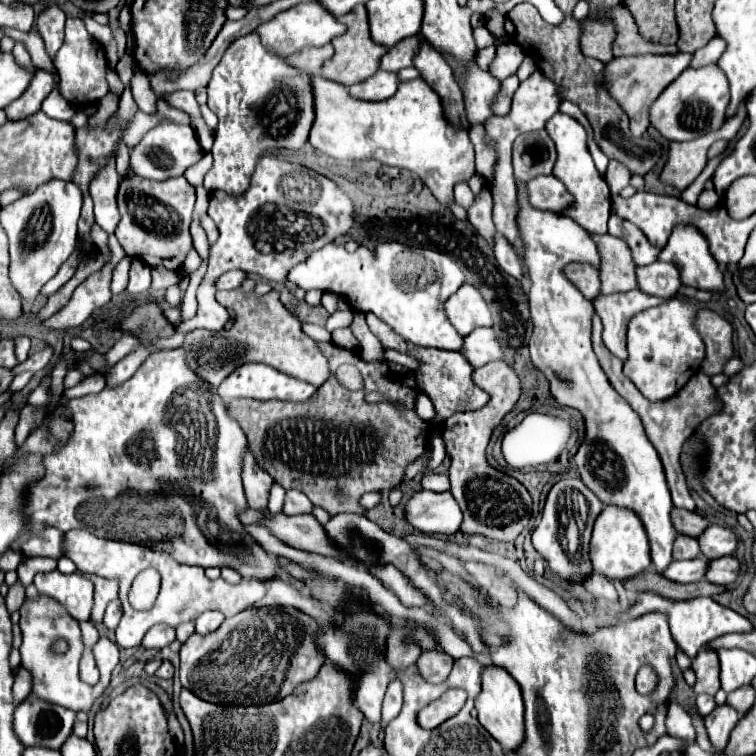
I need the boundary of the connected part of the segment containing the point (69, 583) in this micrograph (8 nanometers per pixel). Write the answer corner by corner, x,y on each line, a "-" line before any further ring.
60,571
38,573
34,577
34,585
38,593
48,595
56,599
60,605
64,605
74,619
78,621
90,619
94,585
88,579
84,579
80,573
72,573
72,575

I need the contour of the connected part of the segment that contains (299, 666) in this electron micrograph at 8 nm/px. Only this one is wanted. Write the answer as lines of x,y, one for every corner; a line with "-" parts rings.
262,607
246,609
240,615
226,619
216,631
208,635
192,635
180,649
180,683
204,701
210,703
236,703
236,705
262,705
288,697
296,685
310,681
320,671
324,657
318,651
314,637
318,625
312,617
294,607

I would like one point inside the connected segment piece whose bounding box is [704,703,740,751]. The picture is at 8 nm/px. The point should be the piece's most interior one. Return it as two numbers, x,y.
723,719

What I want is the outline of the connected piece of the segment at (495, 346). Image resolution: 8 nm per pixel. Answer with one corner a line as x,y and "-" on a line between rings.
480,327
480,329
474,329
470,335
466,335
464,347
460,353
464,353
464,357
474,367
482,367
490,361
504,359
504,351
500,347
494,327

